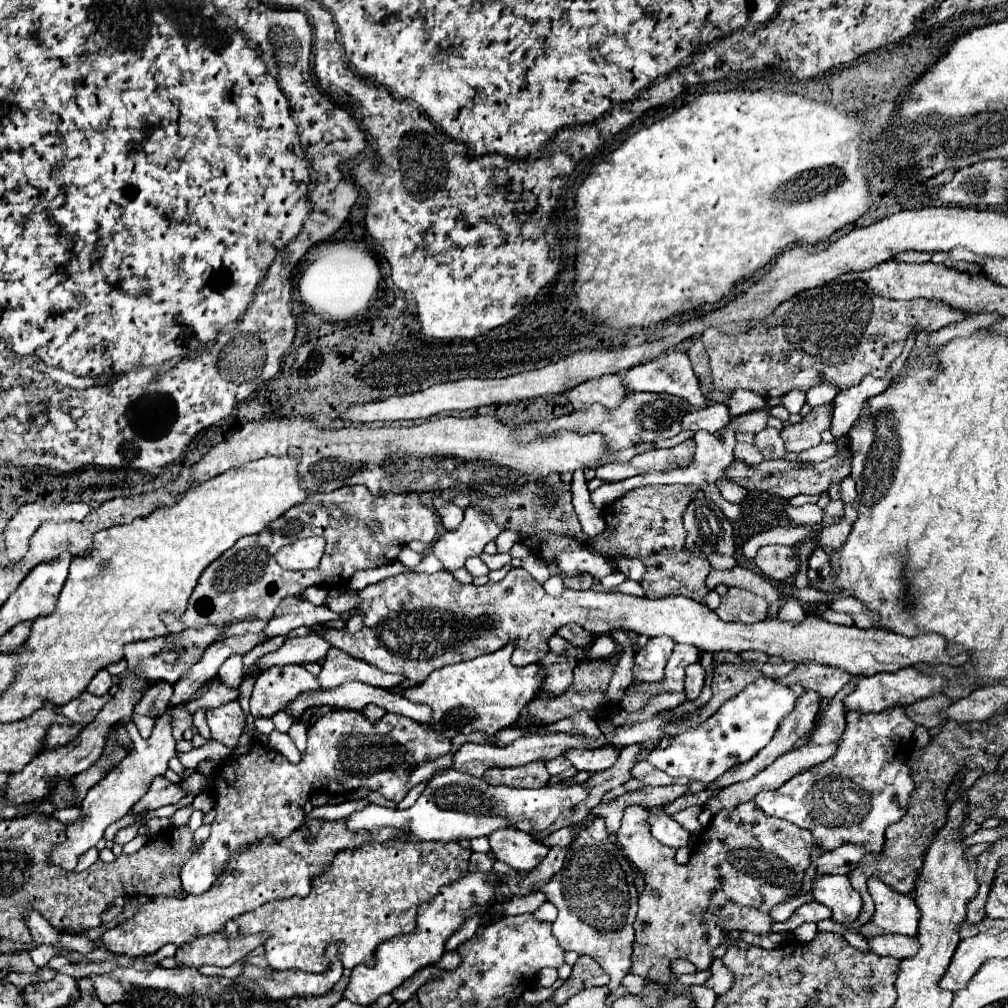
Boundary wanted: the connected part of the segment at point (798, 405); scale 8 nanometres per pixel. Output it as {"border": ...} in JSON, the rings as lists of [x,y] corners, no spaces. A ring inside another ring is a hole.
{"border":[[[792,390],[782,397],[782,405],[789,411],[790,414],[800,413],[806,403],[806,394],[801,390]]]}

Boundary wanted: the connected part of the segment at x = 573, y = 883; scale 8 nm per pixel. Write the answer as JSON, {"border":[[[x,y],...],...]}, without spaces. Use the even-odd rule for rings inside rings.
{"border":[[[595,818],[589,822],[569,846],[559,874],[555,874],[541,892],[545,892],[547,900],[559,910],[559,916],[553,922],[553,936],[559,946],[567,952],[587,954],[597,960],[611,978],[609,988],[617,988],[631,968],[631,942],[635,940],[633,920],[639,894],[623,850],[609,842],[603,820]]]}

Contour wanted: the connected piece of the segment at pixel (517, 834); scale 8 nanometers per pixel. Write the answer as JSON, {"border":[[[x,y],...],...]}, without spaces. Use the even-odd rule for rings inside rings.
{"border":[[[511,828],[495,830],[487,838],[495,858],[519,872],[533,870],[549,850],[549,846],[535,842],[527,832],[511,830]]]}

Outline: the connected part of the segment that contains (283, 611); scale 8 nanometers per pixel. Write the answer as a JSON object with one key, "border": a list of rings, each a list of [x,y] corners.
{"border":[[[285,598],[277,610],[275,616],[269,620],[269,624],[265,626],[265,634],[271,636],[279,636],[279,634],[287,634],[293,628],[299,626],[313,626],[313,624],[323,624],[323,622],[331,622],[331,620],[339,620],[339,614],[331,612],[327,606],[315,606],[311,602],[303,602],[297,598]]]}

